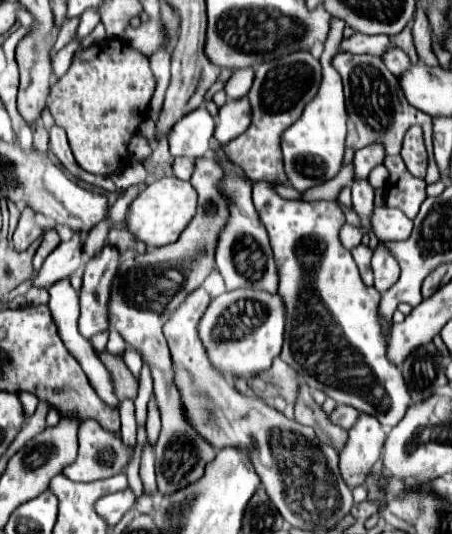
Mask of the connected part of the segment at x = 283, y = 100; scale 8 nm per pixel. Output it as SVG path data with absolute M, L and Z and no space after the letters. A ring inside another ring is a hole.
M307 50L291 52L287 56L281 56L279 60L269 60L267 64L261 64L255 70L253 88L247 94L253 116L251 126L241 136L223 146L227 156L231 156L231 160L239 164L253 182L257 180L279 184L287 182L283 172L279 138L285 128L289 128L293 122L299 120L307 102L317 94L319 82L321 82L321 64Z

